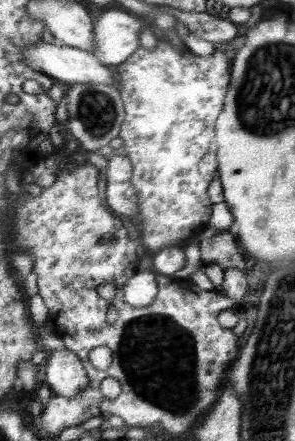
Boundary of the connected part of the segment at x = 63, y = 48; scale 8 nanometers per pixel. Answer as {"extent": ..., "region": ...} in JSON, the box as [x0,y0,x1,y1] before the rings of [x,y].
{"extent":[23,41,117,85],"region":[[[39,41],[35,45],[25,47],[25,51],[23,51],[23,62],[34,72],[39,72],[41,75],[64,83],[95,82],[115,85],[117,80],[113,70],[103,64],[103,62],[99,62],[90,52],[74,46],[63,45],[59,42],[51,44],[45,41]]]}

